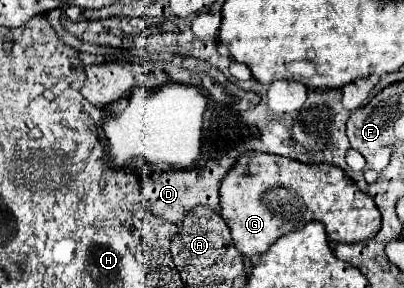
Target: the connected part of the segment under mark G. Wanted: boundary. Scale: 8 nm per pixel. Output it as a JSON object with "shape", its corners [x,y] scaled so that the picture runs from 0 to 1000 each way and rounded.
{"shape":[[[604,528],[589,549],[589,569],[550,625],[545,715],[584,861],[614,896],[653,882],[698,813],[738,799],[772,764],[797,771],[827,840],[911,833],[941,799],[941,736],[926,694],[837,576],[752,569],[653,528]]]}

